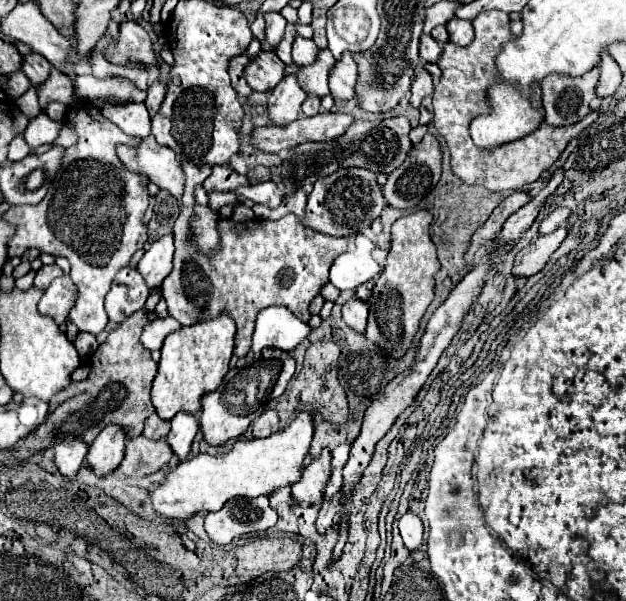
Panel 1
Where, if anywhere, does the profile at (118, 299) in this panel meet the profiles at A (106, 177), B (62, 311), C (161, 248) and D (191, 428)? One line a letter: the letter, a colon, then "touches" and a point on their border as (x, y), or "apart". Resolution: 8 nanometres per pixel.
A: touches (109, 291)
B: apart
C: touches (144, 278)
D: apart

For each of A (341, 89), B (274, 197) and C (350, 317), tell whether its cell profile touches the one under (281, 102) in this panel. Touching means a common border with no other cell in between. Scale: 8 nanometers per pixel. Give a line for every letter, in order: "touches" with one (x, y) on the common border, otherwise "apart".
A: apart
B: apart
C: apart

